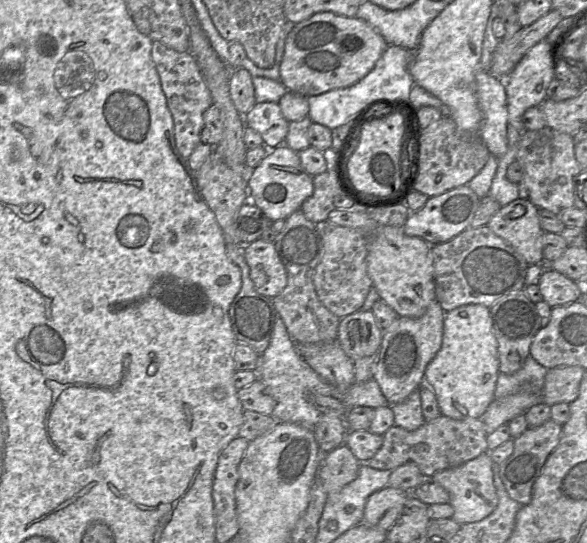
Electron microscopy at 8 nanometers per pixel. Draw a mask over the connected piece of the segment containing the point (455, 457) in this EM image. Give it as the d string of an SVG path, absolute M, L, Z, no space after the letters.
M440 415L434 420L425 421L414 431L392 426L383 434L383 443L376 454L360 465L378 470L394 470L409 462L415 463L422 475L433 476L439 471L458 467L488 451L487 433L480 418L455 420Z

